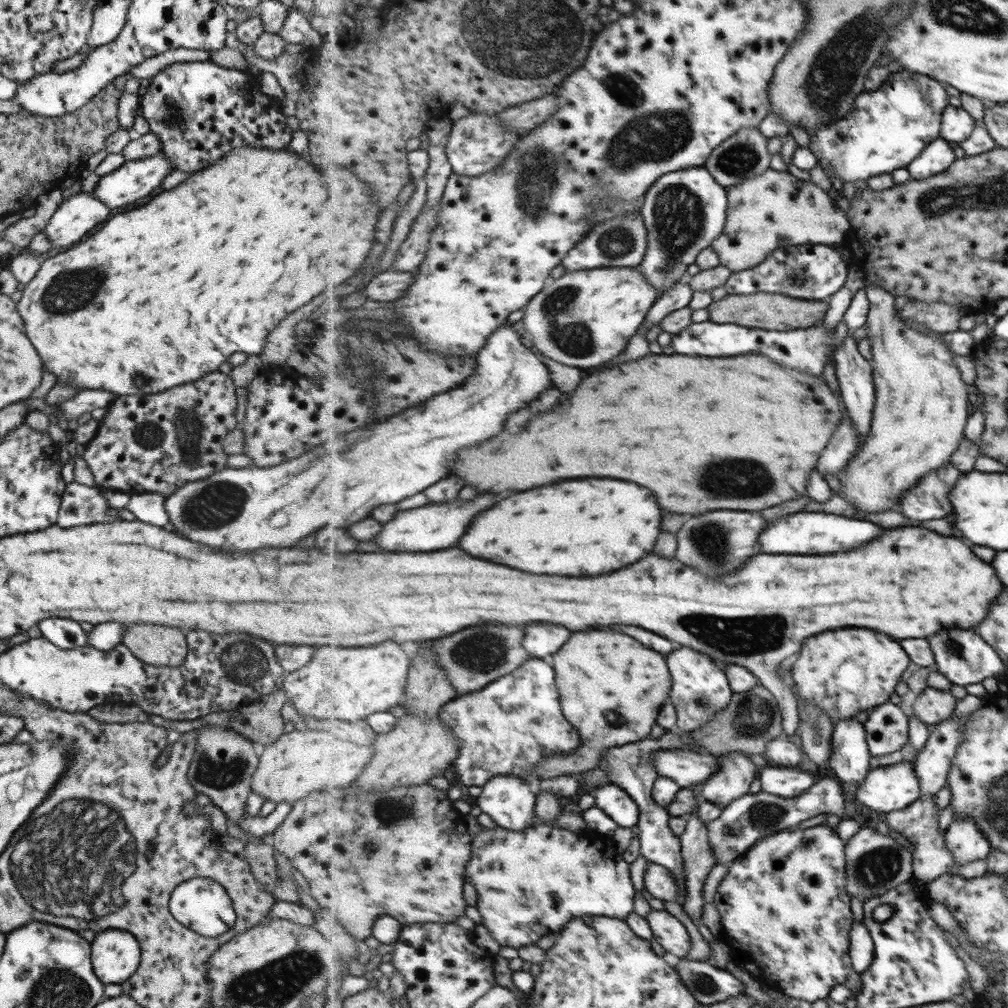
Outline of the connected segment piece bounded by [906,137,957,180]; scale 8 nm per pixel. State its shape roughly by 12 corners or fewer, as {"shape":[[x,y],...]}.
{"shape":[[939,137],[906,169],[923,180],[956,160],[953,145]]}

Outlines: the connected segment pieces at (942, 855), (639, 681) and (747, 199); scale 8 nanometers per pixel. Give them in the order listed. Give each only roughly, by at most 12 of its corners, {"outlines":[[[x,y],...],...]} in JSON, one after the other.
{"outlines":[[[935,796],[887,813],[913,844],[914,877],[929,884],[956,869],[985,876],[988,859],[956,861],[939,826]],[[607,628],[553,662],[583,743],[536,778],[581,776],[650,738],[673,684],[663,654]],[[768,168],[729,187],[712,247],[743,272],[787,245],[840,244],[850,218],[813,181]]]}

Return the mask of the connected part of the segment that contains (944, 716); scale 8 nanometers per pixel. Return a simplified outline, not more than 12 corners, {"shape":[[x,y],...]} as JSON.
{"shape":[[925,685],[913,711],[925,724],[951,718],[955,695]]}

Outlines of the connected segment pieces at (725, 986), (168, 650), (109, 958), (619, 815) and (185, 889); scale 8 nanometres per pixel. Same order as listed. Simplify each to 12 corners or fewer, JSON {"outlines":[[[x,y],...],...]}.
{"outlines":[[[707,960],[674,966],[705,1006],[746,993],[745,983]],[[144,622],[125,628],[131,654],[151,666],[179,666],[180,629]],[[105,929],[90,942],[102,985],[121,984],[140,963],[127,931]],[[616,785],[593,792],[618,826],[638,826],[641,808]],[[181,882],[168,911],[207,938],[234,925],[232,902],[215,882]]]}

